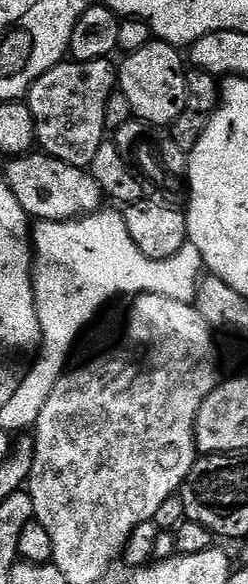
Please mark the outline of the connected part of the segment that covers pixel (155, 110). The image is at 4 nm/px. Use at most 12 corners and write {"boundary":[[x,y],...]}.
{"boundary":[[153,41],[117,67],[132,116],[170,128],[187,100],[180,48]]}

